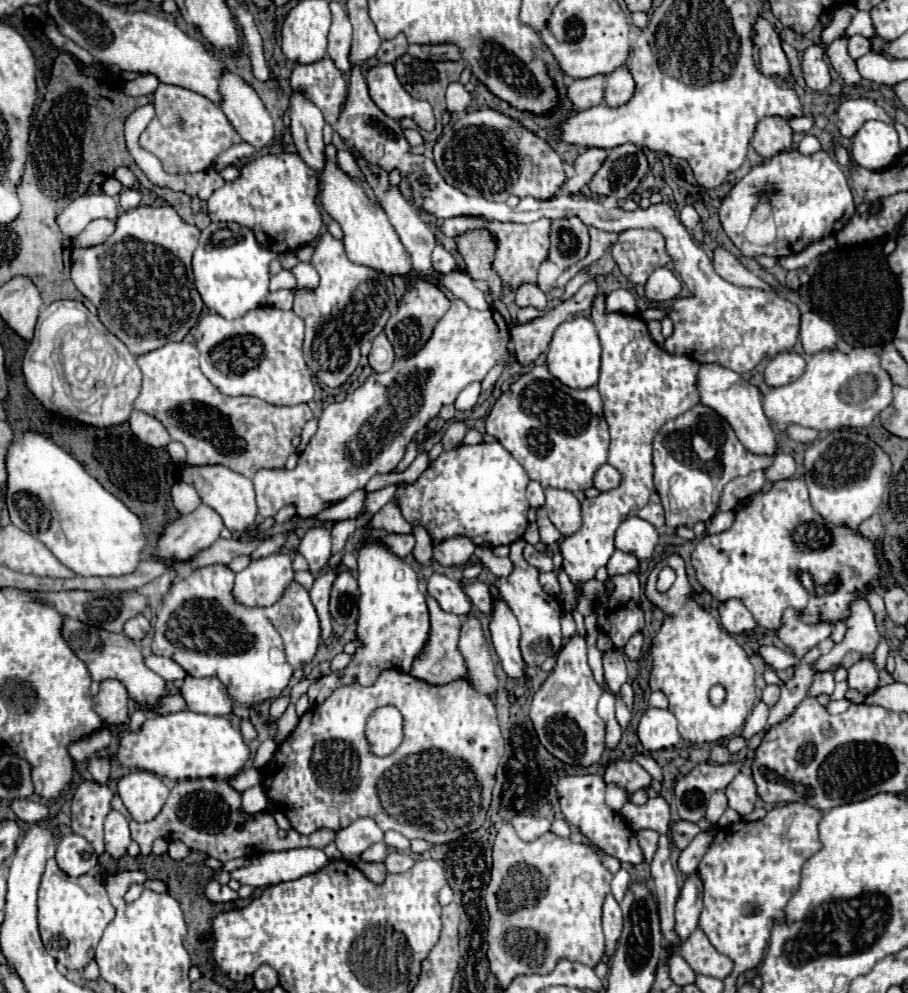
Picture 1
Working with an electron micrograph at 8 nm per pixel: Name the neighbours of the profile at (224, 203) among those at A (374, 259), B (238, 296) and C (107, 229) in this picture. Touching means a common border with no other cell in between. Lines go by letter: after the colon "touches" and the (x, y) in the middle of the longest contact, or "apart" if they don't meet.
A: touches (320, 184)
B: touches (251, 230)
C: apart

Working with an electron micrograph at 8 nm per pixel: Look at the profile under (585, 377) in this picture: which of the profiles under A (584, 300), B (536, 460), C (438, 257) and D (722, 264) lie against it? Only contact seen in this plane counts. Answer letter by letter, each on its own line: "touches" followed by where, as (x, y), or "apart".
A: touches (558, 326)
B: touches (563, 382)
C: apart
D: apart

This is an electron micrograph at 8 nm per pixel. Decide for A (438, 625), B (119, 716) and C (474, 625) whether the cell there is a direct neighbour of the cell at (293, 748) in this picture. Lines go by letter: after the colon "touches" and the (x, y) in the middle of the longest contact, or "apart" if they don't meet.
A: touches (437, 684)
B: apart
C: touches (480, 692)

